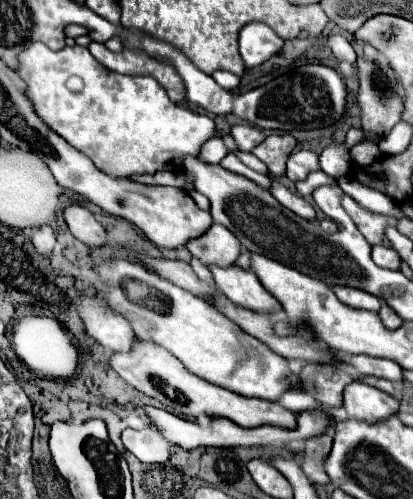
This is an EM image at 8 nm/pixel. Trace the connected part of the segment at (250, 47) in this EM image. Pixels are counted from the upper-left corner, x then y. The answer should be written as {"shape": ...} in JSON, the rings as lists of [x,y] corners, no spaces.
{"shape":[[[247,24],[239,32],[239,54],[245,62],[245,68],[255,68],[279,54],[283,48],[283,40],[271,32],[265,24]]]}

